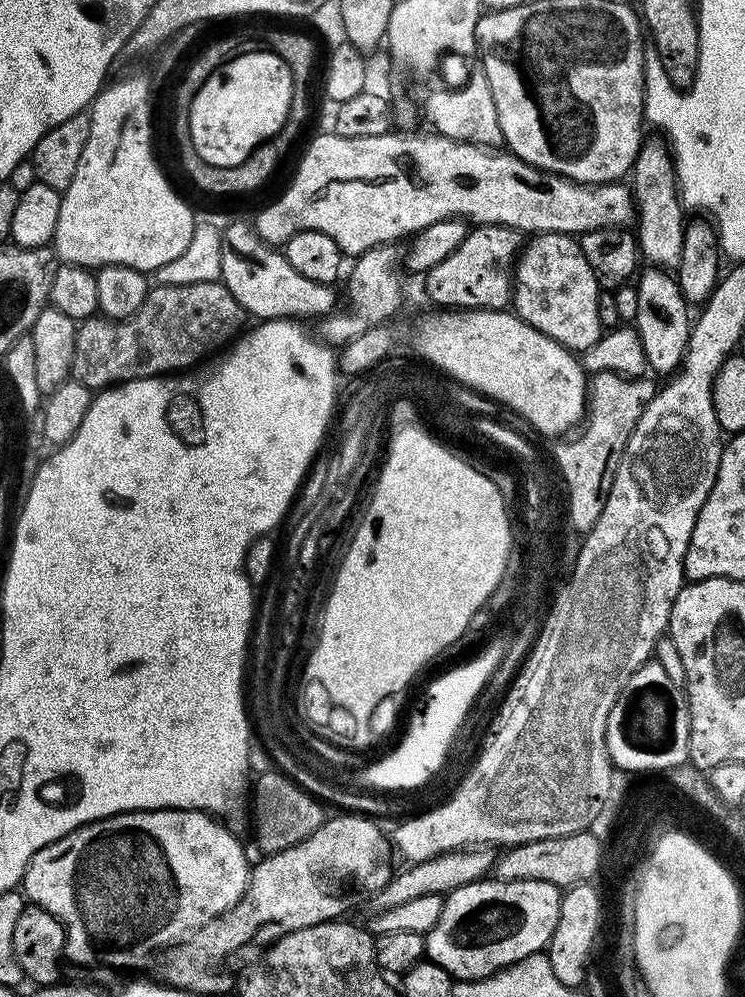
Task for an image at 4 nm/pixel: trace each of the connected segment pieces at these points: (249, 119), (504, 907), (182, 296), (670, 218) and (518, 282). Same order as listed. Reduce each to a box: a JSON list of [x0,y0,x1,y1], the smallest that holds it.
[[186,50,292,166],[426,878,561,981],[71,280,246,390],[630,139,686,270],[511,232,602,354]]

